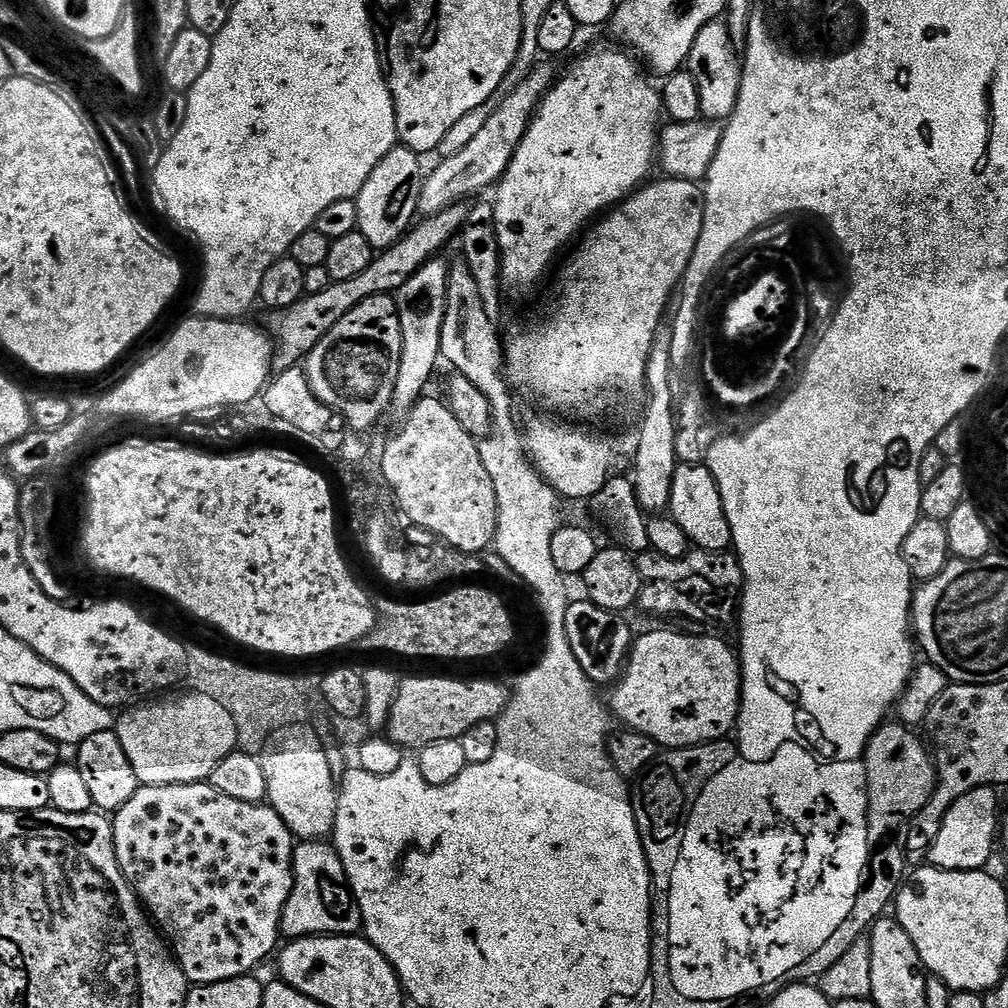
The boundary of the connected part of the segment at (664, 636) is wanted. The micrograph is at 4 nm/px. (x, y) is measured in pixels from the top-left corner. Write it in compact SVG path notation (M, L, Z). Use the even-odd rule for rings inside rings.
M648 632L645 636L637 635L632 642L632 651L628 653L628 662L624 665L624 674L616 681L612 692L612 704L610 700L610 712L613 717L621 720L621 725L627 726L633 732L641 732L650 738L664 750L677 748L696 748L700 744L711 744L723 741L723 736L733 735L736 721L740 719L740 691L744 675L740 673L740 658L735 647L732 648L724 640L716 636L691 636L688 632Z

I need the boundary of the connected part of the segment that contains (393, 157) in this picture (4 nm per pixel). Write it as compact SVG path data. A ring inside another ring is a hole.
M397 146L378 162L374 174L366 178L366 186L356 195L358 206L358 230L366 234L366 242L374 250L393 248L413 227L417 219L418 198L422 194L422 186L426 175L426 168L420 165L421 153L411 152L408 148Z

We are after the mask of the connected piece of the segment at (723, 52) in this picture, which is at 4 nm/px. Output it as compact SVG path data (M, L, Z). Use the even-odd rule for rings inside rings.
M723 19L711 20L698 38L694 38L694 46L688 55L686 70L698 82L698 102L700 115L705 120L727 122L736 113L736 103L742 82L742 56L738 51L738 44L732 41L732 32L724 25Z

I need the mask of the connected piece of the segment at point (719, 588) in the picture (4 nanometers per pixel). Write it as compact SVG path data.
M644 550L641 556L635 557L636 565L638 566L638 574L644 583L640 587L640 598L638 601L639 611L649 612L652 616L685 616L688 620L693 620L696 624L732 624L735 625L738 620L738 613L740 611L740 598L744 595L744 574L739 560L731 551L726 552L702 552L699 550L690 550L682 558L675 560L674 558L662 558L662 554L653 552L651 550Z

